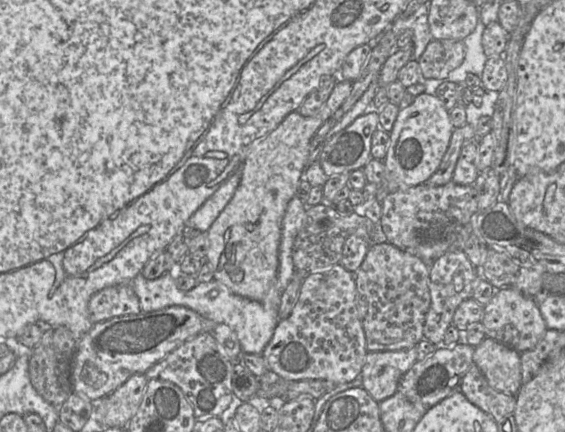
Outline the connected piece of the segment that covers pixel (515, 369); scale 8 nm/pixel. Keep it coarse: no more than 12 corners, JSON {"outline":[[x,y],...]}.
{"outline":[[486,337],[473,362],[495,390],[516,396],[520,353]]}

